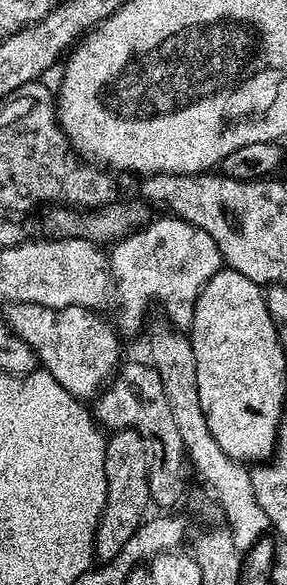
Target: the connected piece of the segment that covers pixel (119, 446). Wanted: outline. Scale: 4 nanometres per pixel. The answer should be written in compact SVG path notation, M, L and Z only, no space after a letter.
M119 429L111 432L106 437L104 473L108 479L108 495L94 536L94 555L102 563L116 559L120 555L124 543L128 542L133 533L144 524L144 518L147 516L146 505L148 506L150 501L147 438L135 429Z

